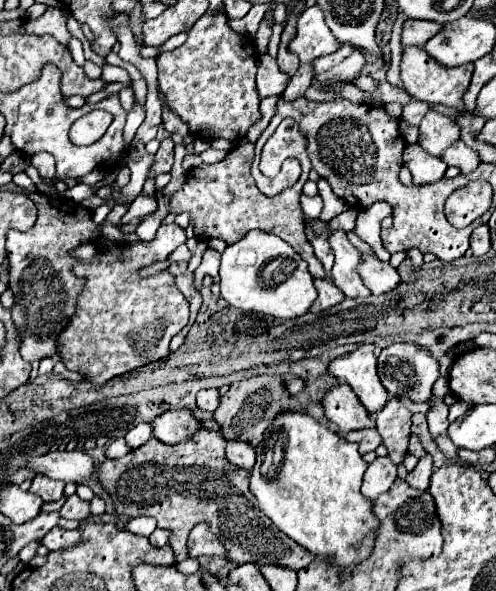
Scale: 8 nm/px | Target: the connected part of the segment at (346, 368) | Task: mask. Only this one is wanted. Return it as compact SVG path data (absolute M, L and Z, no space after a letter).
M372 343L360 345L356 351L328 363L328 373L338 381L348 383L368 413L376 413L388 401L388 391L384 391L376 373L374 349L376 345Z

